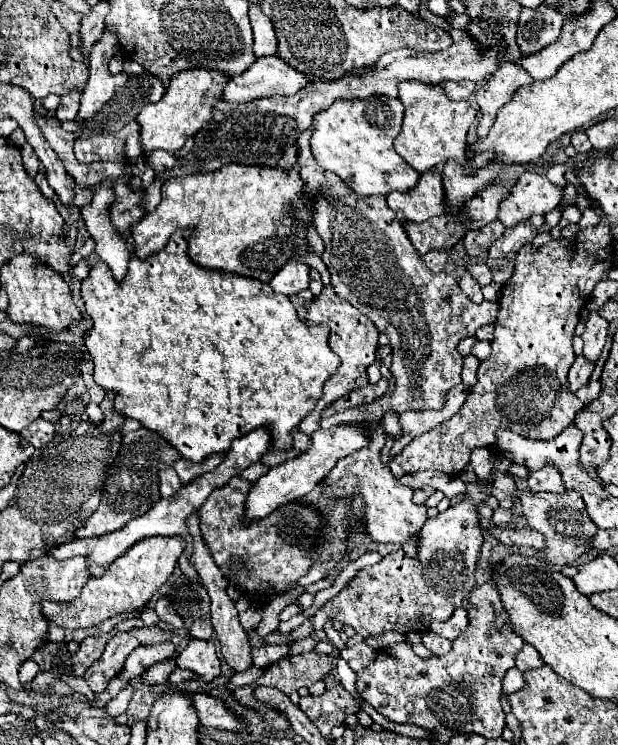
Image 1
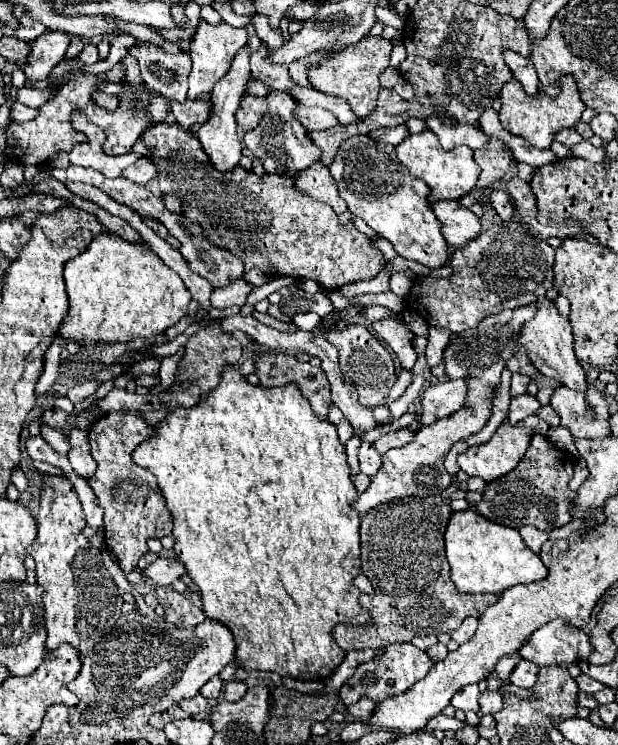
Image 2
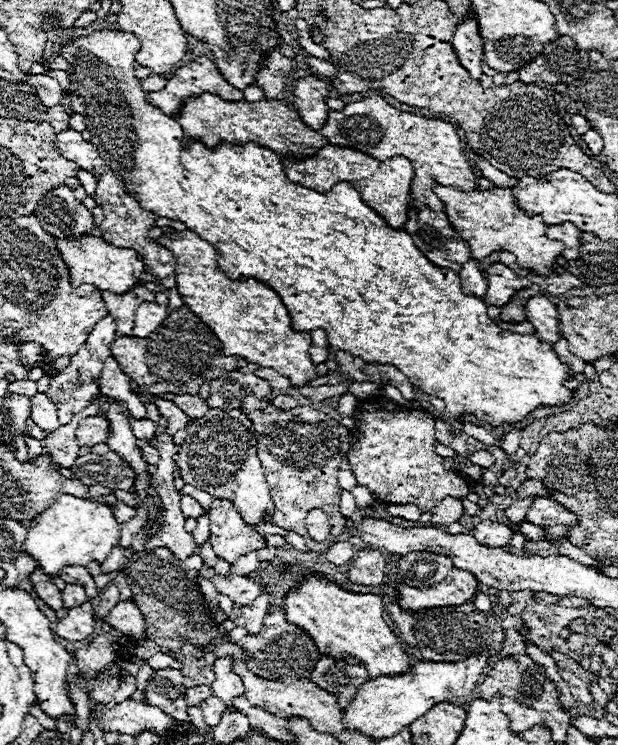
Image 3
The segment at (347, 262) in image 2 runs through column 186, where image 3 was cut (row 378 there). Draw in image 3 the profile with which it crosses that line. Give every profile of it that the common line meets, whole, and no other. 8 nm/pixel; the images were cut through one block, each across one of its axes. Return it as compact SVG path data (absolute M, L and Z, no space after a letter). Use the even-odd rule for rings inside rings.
M182 306L180 310L172 310L166 322L162 322L162 326L158 326L158 330L154 330L154 334L150 334L148 338L136 338L136 336L116 338L112 342L112 358L122 366L122 372L130 380L134 380L140 388L152 394L192 394L192 396L198 396L200 386L204 382L212 382L232 370L238 370L238 360L240 360L238 356L224 356L222 344L216 338L216 334L186 306Z

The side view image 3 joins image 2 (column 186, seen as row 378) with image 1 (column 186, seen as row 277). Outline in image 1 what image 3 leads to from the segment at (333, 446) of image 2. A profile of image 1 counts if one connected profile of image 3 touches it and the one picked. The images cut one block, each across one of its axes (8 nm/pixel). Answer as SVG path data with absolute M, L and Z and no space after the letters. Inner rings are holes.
M194 228L176 230L170 236L168 244L162 250L150 254L148 258L138 258L136 252L130 252L128 272L126 272L122 282L114 280L112 272L108 270L108 266L104 262L98 262L90 270L90 276L86 280L82 280L80 294L82 294L82 300L84 300L88 316L92 318L92 328L86 332L84 344L88 348L88 354L90 354L92 362L94 362L94 380L104 390L114 390L118 394L114 398L114 408L116 410L122 410L128 418L136 418L136 420L142 422L142 426L164 434L164 438L168 438L168 442L172 446L176 446L176 450L186 460L200 462L212 452L226 452L234 438L244 436L250 430L260 428L260 426L272 426L272 436L274 436L272 444L274 444L274 448L288 450L292 446L292 436L290 436L292 428L298 426L298 422L306 414L310 414L310 410L316 406L316 400L322 396L324 382L340 366L340 360L336 358L336 354L328 346L328 326L310 326L310 324L302 322L298 318L296 308L290 302L290 298L284 296L284 294L276 294L274 290L270 290L268 284L262 284L262 282L258 282L254 278L238 276L234 272L212 270L212 268L204 268L204 266L196 264L188 256L188 242L190 242L192 234L194 234Z

